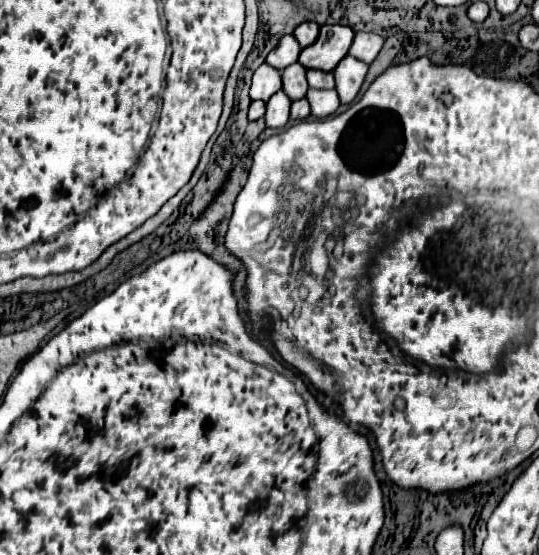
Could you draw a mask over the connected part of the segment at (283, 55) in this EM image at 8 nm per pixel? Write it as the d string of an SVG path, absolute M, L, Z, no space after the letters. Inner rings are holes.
M282 36L280 42L278 42L278 46L266 56L266 64L274 66L274 68L278 68L282 72L286 66L298 62L300 50L302 48L300 48L300 44L296 42L294 36Z

